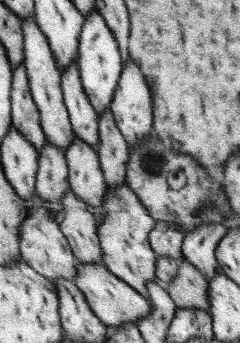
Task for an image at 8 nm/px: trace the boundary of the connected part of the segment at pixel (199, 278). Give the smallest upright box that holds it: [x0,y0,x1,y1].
[166,257,209,311]

